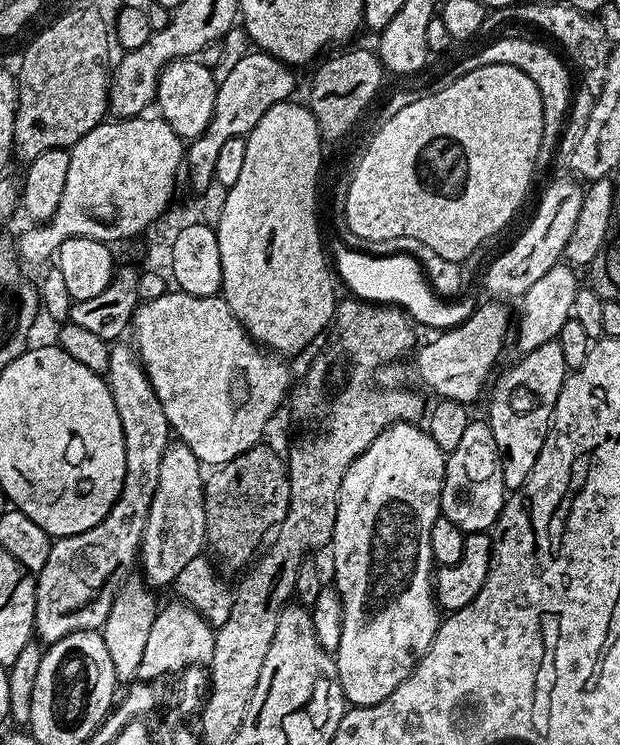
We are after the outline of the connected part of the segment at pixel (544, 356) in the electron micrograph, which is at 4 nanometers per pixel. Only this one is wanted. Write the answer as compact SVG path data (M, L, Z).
M559 339L546 342L533 352L525 352L519 359L497 382L486 415L501 455L502 482L508 490L519 490L526 478L530 478L530 470L534 470L538 454L542 454L542 442L546 442L546 434L552 427L552 411L558 394L570 371L566 358L562 358Z

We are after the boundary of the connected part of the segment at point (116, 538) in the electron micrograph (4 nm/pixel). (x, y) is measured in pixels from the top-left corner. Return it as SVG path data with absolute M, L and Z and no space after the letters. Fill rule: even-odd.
M118 347L112 348L106 379L122 422L126 478L119 498L106 518L98 522L98 526L82 534L62 536L51 541L49 558L36 576L34 632L45 645L58 642L75 632L103 629L116 591L129 579L131 572L128 571L132 563L137 563L140 555L140 543L146 530L150 506L154 502L154 492L158 490L162 456L170 443L168 419L150 378L144 373L139 355L131 347Z

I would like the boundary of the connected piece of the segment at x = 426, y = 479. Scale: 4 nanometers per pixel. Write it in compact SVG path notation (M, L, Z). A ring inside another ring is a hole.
M419 423L391 424L386 431L378 434L378 438L374 438L374 442L370 442L370 446L354 461L350 470L346 470L346 478L342 478L340 501L338 501L338 510L336 511L336 525L332 531L330 549L332 548L332 568L336 571L334 587L339 592L341 602L341 640L339 648L334 653L334 659L336 661L336 671L340 677L340 685L349 705L376 704L381 698L389 696L412 673L414 665L419 662L420 657L426 654L428 641L432 640L436 633L438 601L435 591L430 590L428 528L441 515L440 491L443 488L445 459L446 453L439 448L431 434Z

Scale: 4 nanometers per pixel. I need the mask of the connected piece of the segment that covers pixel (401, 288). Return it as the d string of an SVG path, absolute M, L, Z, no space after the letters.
M339 240L333 241L330 250L331 253L332 250L334 252L332 258L339 279L341 276L357 299L400 307L417 325L436 328L432 330L447 330L468 320L478 307L476 302L473 303L470 300L444 301L427 281L423 268L411 256L366 255L363 251L354 250Z

